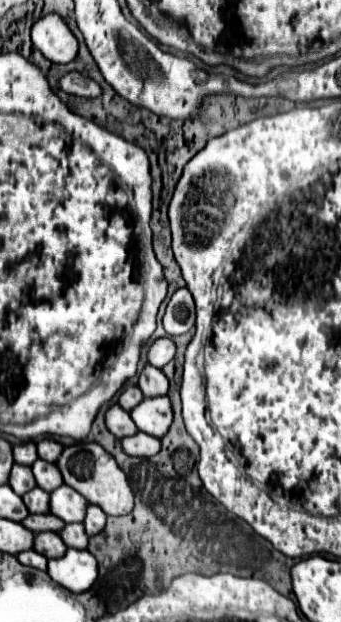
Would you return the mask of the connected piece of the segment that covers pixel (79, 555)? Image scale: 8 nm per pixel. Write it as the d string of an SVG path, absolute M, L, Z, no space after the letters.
M68 549L64 557L48 561L48 575L68 591L84 593L98 577L98 561L90 551Z

